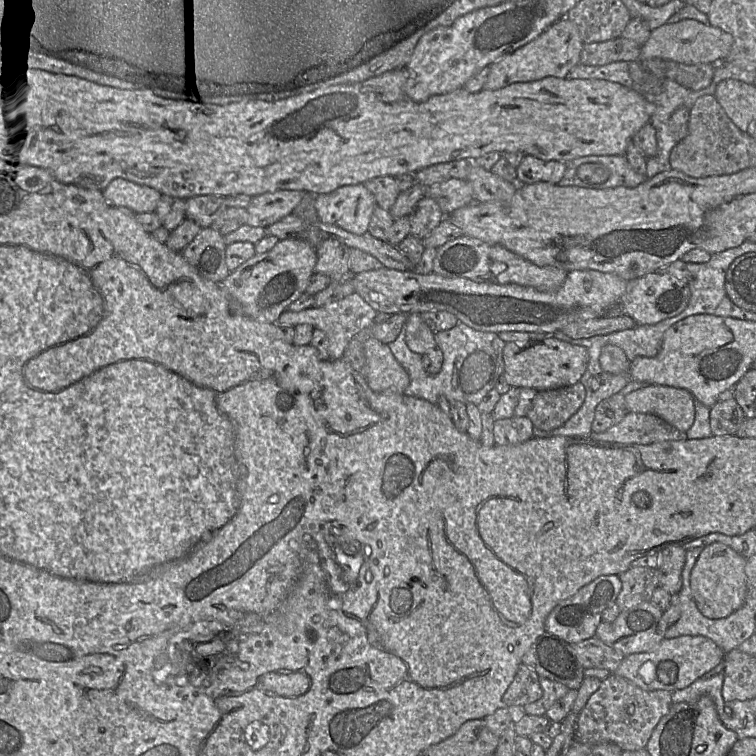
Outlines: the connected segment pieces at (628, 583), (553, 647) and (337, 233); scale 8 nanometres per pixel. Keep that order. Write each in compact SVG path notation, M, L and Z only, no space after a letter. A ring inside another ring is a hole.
M631 566L618 575L622 589L616 599L620 611L631 609L643 602L650 602L654 590L659 585L658 569Z
M546 631L523 656L522 664L535 670L539 677L578 690L585 677L584 668L572 654L570 644Z
M317 222L317 227L331 237L337 238L349 248L359 249L378 259L386 268L410 271L413 264L403 255L398 247L373 237L368 231L363 235L355 235L340 227Z

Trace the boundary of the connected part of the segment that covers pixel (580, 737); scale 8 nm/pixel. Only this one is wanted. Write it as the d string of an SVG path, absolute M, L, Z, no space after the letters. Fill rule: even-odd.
M610 673L579 713L575 740L590 745L612 742L623 751L644 749L660 719L669 712L673 704L672 693L667 690L646 691L633 682Z

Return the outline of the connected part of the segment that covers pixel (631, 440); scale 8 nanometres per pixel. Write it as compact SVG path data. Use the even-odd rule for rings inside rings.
M628 412L621 422L604 432L593 432L591 435L595 440L641 445L688 439L685 432L676 429L660 417L635 412Z

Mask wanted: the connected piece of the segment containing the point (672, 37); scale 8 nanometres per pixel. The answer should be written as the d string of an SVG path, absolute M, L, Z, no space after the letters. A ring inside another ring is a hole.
M683 19L675 23L665 23L652 30L647 41L641 46L639 60L659 58L685 65L717 64L725 61L732 44L732 35L722 29L695 19Z

